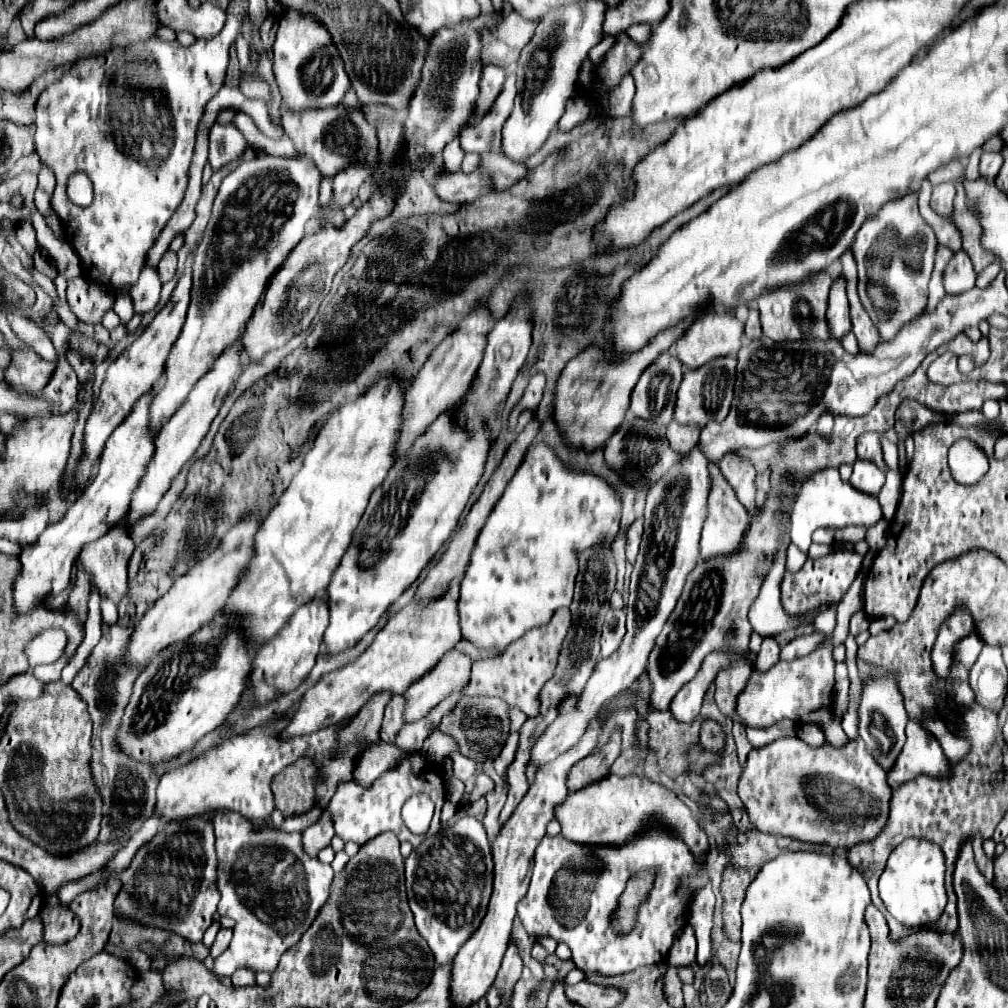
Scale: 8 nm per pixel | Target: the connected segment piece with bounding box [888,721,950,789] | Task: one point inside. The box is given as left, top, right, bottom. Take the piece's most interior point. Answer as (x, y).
(922, 755)

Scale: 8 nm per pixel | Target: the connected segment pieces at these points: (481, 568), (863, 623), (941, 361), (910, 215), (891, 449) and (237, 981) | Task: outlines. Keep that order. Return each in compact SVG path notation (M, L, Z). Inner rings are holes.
M532 443L524 455L522 465L510 479L504 495L494 505L476 539L458 599L462 639L470 641L478 649L502 653L528 629L548 623L556 609L568 607L572 603L574 581L578 575L578 553L586 547L592 547L604 535L608 535L608 541L614 541L618 523L620 497L608 487L604 479L588 473L572 473L562 467L562 463L544 443Z
M856 611L852 615L852 619L850 619L850 633L852 635L858 635L858 633L866 631L868 625L870 625L870 617L864 611Z
M942 353L930 367L928 367L928 379L936 381L940 385L952 385L964 379L964 375L958 371L958 355L954 353Z
M918 193L890 201L878 213L874 227L878 237L856 237L852 245L858 263L858 293L882 339L892 339L902 325L920 315L928 299L928 281L934 267L936 237L918 211Z
M888 431L882 435L882 451L884 451L884 463L890 471L898 471L898 437L894 431Z
M240 967L232 975L232 983L234 983L234 987L256 985L256 971L250 971L250 967Z

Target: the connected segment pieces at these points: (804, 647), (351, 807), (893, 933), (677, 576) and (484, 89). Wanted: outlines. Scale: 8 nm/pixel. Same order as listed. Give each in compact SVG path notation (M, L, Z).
M814 631L808 637L796 637L790 643L786 643L786 645L780 647L780 659L782 661L792 661L792 659L798 659L802 655L808 655L810 651L814 651L820 645L820 641L824 637L826 635L824 633L818 633L818 631Z
M420 753L410 755L406 759L408 761L402 761L394 769L388 769L370 787L362 787L356 781L346 781L346 783L338 785L334 797L326 805L326 809L332 813L332 823L334 823L338 837L342 837L344 841L354 841L358 845L364 845L372 837L376 837L384 831L392 831L392 833L396 833L396 837L400 841L410 841L414 847L420 843L418 835L412 835L408 831L408 827L402 823L400 809L412 795L424 793L436 803L436 813L438 813L442 807L442 801L446 797L446 789L444 789L442 777L438 773L434 773L436 769L426 759L422 759Z
M885 906L884 909L879 910L885 915L888 927L890 929L890 937L893 940L900 940L909 935L909 931L906 928L900 926L896 919L894 919L892 915L888 913Z
M694 447L686 461L678 467L672 467L668 475L650 489L646 515L644 515L644 535L638 559L634 563L632 581L630 581L630 599L628 599L628 619L626 635L616 653L606 659L600 659L594 667L592 677L588 679L584 691L580 693L578 709L568 715L558 715L554 723L536 739L530 759L536 767L542 767L544 761L556 759L566 749L570 749L584 735L590 719L608 703L616 693L626 687L632 687L636 679L646 671L648 655L654 649L656 637L660 635L664 623L668 621L674 605L682 593L688 573L696 567L700 557L700 531L706 517L706 495L710 489L708 459Z
M484 65L482 69L482 79L480 79L480 93L476 99L476 109L474 115L482 117L494 103L494 99L498 97L498 93L502 91L506 79L506 71L502 67L494 67L494 65Z

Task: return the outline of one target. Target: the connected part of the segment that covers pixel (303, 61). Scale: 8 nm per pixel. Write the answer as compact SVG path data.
M286 11L286 15L280 17L278 35L276 35L276 41L272 47L272 61L274 61L274 77L276 77L276 83L284 97L286 109L302 111L302 109L310 109L310 107L338 105L350 87L350 77L346 75L342 57L338 55L338 49L330 37L330 31L320 21L316 21L310 15L302 15L300 11Z

